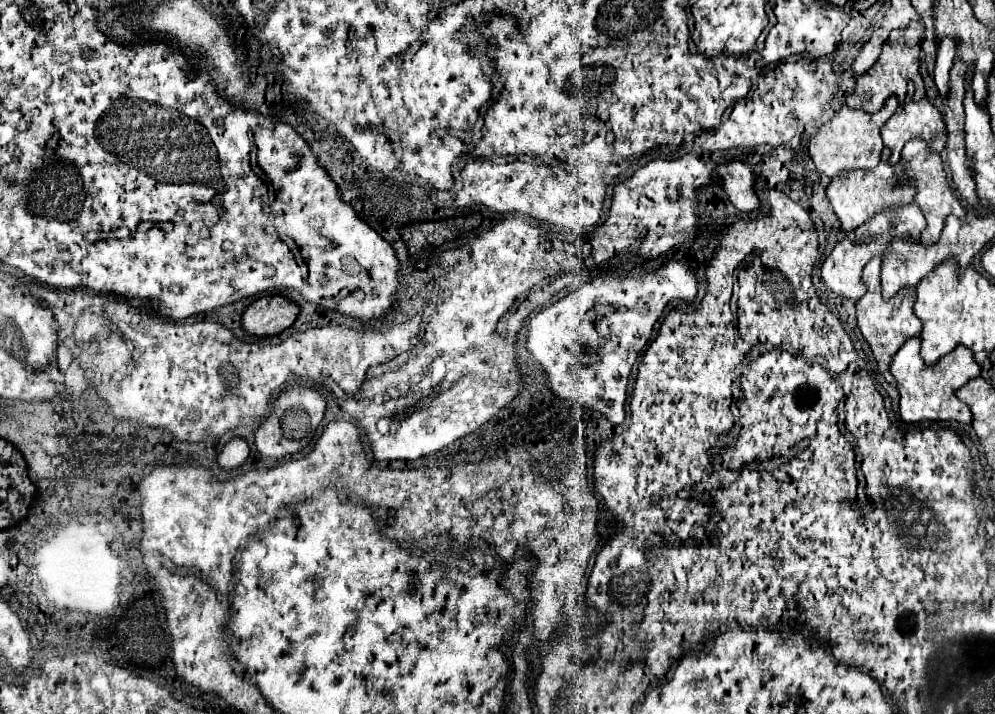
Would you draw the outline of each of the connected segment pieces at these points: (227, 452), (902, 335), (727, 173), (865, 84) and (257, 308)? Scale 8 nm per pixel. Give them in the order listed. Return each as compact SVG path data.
M234 438L234 440L230 440L224 446L218 462L220 462L222 468L230 470L230 468L240 466L246 458L248 458L248 444L246 444L246 440L244 438Z
M874 256L866 268L864 268L864 274L862 274L862 280L864 284L868 286L868 292L856 302L856 310L858 310L858 328L862 332L862 336L868 340L872 352L874 352L874 358L878 362L878 368L882 372L882 376L886 378L886 382L894 384L894 378L888 370L894 354L898 352L898 348L902 346L902 342L906 342L908 338L916 336L920 330L922 330L922 322L916 318L916 314L912 312L912 306L916 302L916 288L912 286L906 286L902 290L896 292L896 296L892 296L890 300L884 300L882 298L882 284L880 284L880 266L882 266L882 260L880 256Z
M730 162L718 166L718 174L722 178L722 188L728 194L730 202L740 210L740 212L754 212L762 204L756 196L756 174L752 168L744 162Z
M892 30L890 38L884 42L882 54L876 60L876 64L872 66L872 70L868 70L866 74L858 76L856 90L846 98L846 104L850 108L854 108L854 110L864 110L864 112L872 114L872 112L878 112L882 108L882 104L886 102L886 98L892 96L892 94L896 94L898 100L904 102L908 80L914 82L914 98L916 100L924 98L924 82L922 82L922 76L920 76L920 70L918 70L918 56L920 56L920 46L910 48L904 42L902 32L900 30Z
M264 296L246 308L242 324L250 334L274 336L290 328L298 312L300 308L286 296Z

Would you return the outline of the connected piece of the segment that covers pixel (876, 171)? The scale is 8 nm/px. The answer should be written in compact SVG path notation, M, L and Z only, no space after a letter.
M884 148L882 160L876 168L872 168L872 170L844 170L832 178L826 194L828 194L828 200L830 200L836 216L842 222L844 232L856 230L858 226L862 226L874 214L886 210L888 206L900 206L900 204L904 206L904 204L914 200L916 188L912 184L898 184L900 182L898 172L888 162L888 158L890 158L890 150Z

